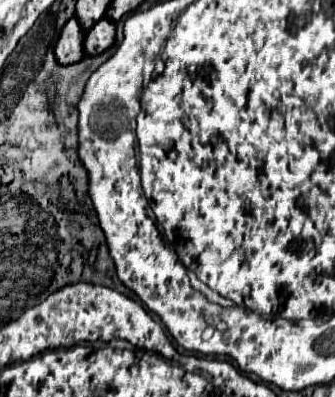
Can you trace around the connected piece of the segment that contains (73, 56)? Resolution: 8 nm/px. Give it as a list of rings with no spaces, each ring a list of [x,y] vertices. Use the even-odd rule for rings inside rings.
[[[70,18],[62,28],[54,46],[54,56],[58,56],[58,64],[62,66],[82,60],[82,28],[76,18]]]

